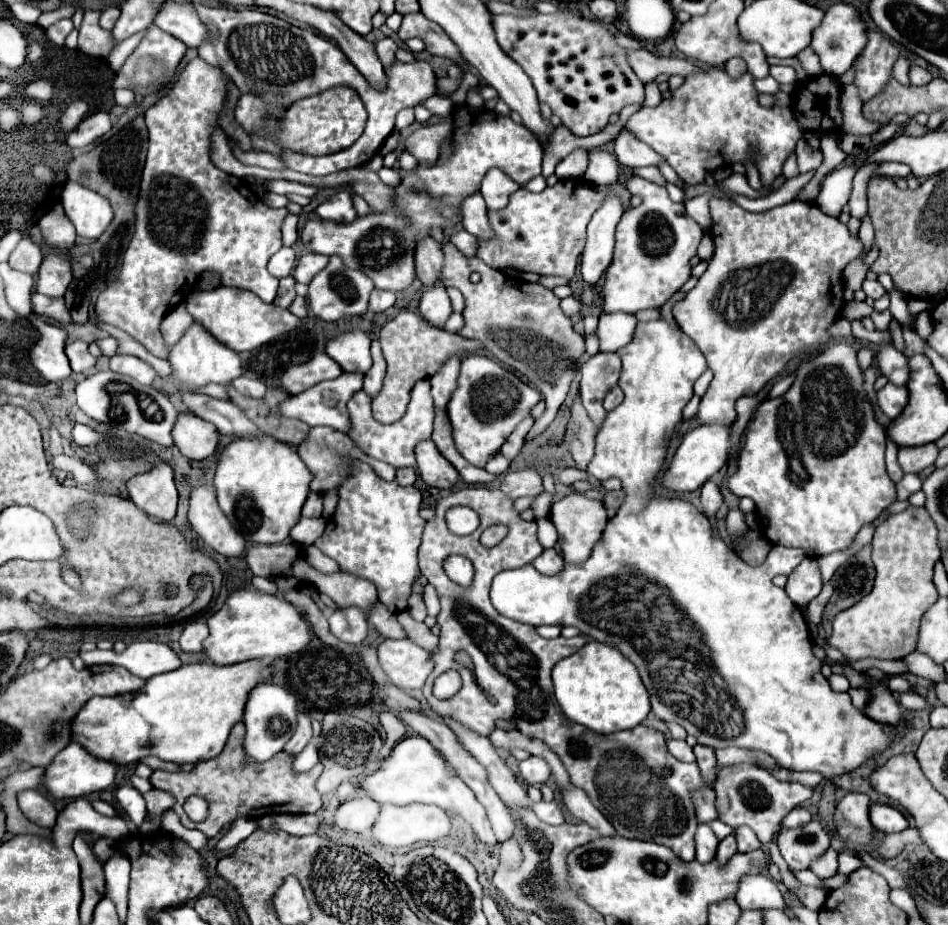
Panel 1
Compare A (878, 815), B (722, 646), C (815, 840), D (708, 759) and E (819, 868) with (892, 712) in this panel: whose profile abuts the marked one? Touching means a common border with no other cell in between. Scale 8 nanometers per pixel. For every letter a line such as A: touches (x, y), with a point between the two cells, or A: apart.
A: apart
B: touches (874, 720)
C: apart
D: apart
E: apart

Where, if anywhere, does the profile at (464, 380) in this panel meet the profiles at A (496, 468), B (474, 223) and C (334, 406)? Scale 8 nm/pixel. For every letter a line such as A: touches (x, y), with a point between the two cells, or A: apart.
A: touches (490, 458)
B: apart
C: apart

